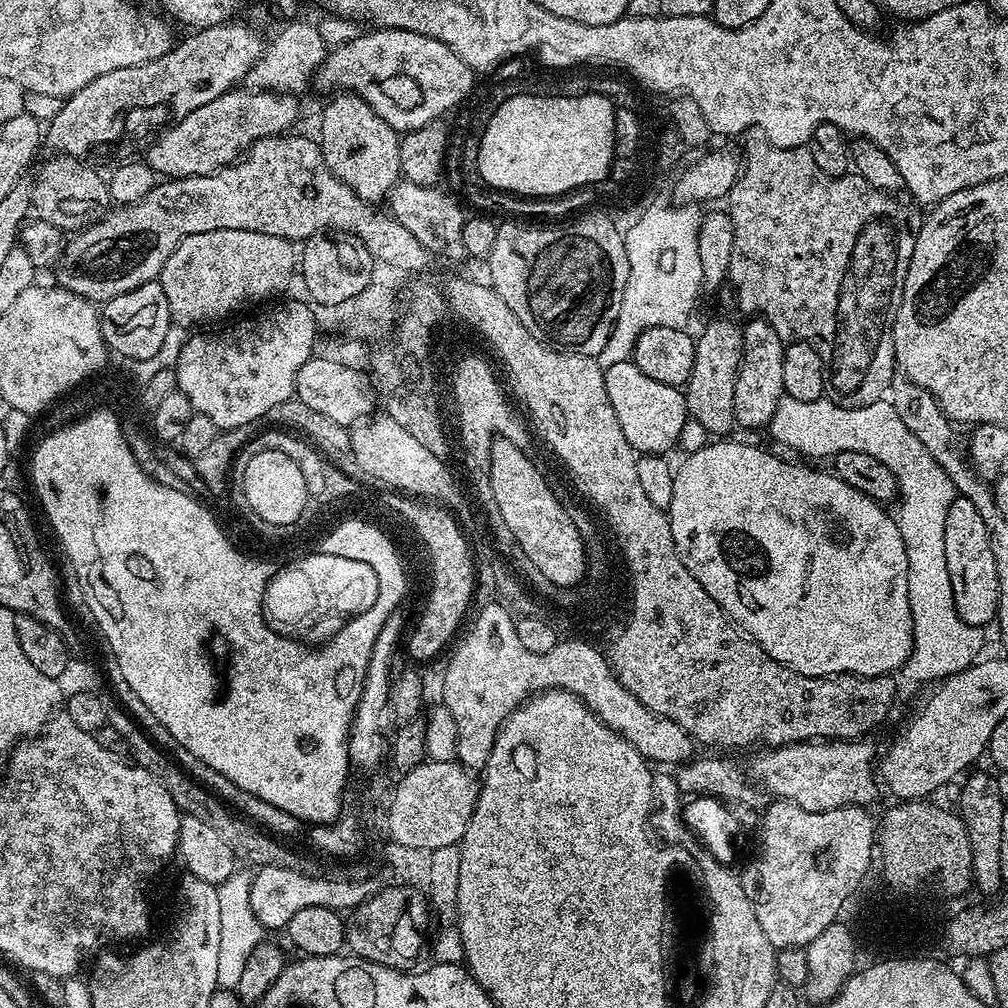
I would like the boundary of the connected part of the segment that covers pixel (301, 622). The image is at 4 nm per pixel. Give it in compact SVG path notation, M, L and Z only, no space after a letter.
M308 554L282 565L271 578L264 592L264 614L268 623L284 628L301 626L309 641L323 642L332 637L346 619L374 604L379 582L376 572L366 562L344 556Z

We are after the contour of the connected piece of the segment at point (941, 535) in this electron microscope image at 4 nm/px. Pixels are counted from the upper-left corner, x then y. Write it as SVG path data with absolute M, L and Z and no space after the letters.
M821 398L814 402L798 402L796 400L783 399L774 410L774 418L767 426L767 431L780 444L801 452L804 456L825 456L831 458L837 456L842 450L858 450L858 454L870 454L878 458L891 470L898 481L898 492L904 495L904 512L895 513L894 519L898 526L898 534L902 534L902 542L906 546L906 558L908 559L908 597L910 598L910 610L912 611L912 634L914 643L912 655L904 663L902 675L908 680L934 680L943 681L949 676L962 672L976 663L980 655L980 647L984 644L984 632L981 629L962 622L958 610L954 606L954 590L950 586L950 570L946 566L946 516L950 506L958 495L954 482L934 462L930 450L910 430L906 430L906 422L898 418L898 410L887 399L876 400L873 404L864 404L861 408L843 408L835 404L829 398Z

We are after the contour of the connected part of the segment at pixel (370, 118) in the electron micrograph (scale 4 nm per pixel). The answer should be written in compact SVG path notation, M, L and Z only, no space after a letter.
M340 94L324 108L320 116L320 136L318 143L326 166L347 186L358 198L369 204L379 205L379 200L387 201L396 185L401 183L400 175L400 136L390 127L360 96L355 94Z

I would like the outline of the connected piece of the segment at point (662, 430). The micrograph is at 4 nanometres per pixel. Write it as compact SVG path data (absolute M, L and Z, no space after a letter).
M631 359L615 362L614 365L604 369L604 382L610 406L618 416L618 426L626 436L626 442L640 454L664 454L667 448L684 432L684 423L689 423L688 408L684 401L684 392L674 386L666 386L666 382L654 382L654 378L646 378L642 370L633 364Z

